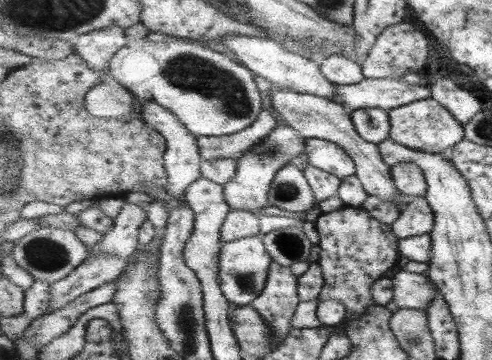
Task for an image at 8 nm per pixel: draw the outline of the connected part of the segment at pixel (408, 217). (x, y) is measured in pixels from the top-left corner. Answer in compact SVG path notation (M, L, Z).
M417 196L402 208L392 227L401 240L431 233L434 229L434 208L424 197Z

